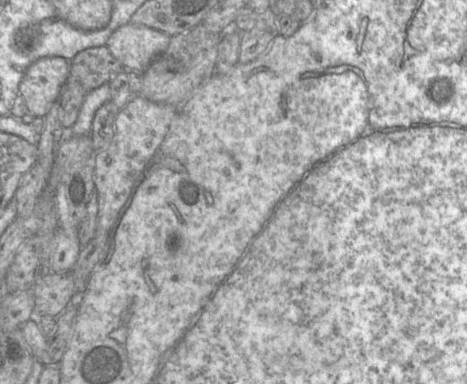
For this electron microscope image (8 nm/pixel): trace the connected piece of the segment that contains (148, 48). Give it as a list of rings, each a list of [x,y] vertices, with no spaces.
[[[127,23],[116,29],[106,46],[127,71],[144,71],[168,47],[170,36],[166,33],[140,24]]]

